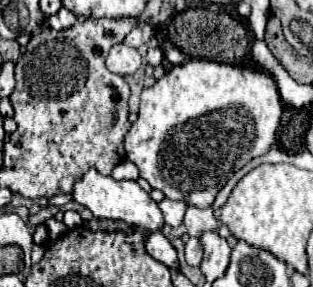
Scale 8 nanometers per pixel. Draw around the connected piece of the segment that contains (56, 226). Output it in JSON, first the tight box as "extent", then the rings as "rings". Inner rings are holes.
{"extent":[45,218,67,242],"rings":[[[49,218],[49,220],[45,220],[45,226],[49,228],[49,238],[51,238],[51,242],[57,240],[61,234],[67,232],[65,224],[63,224],[61,220],[57,220],[57,218]]]}

